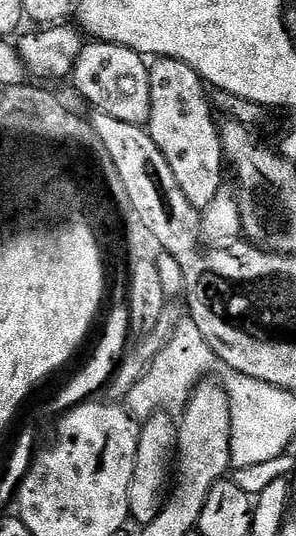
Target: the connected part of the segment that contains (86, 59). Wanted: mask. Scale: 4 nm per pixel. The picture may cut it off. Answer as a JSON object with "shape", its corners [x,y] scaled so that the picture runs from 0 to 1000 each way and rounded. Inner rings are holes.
{"shape":[[[321,76],[284,82],[253,119],[247,153],[270,177],[311,196],[311,205],[409,222],[409,229],[483,237],[510,220],[507,138],[486,101],[456,99],[436,88],[372,84],[361,76]]]}

